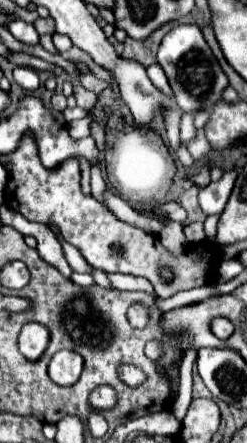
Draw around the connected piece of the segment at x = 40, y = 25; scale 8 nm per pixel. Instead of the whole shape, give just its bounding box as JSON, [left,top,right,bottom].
[33,17,55,35]

